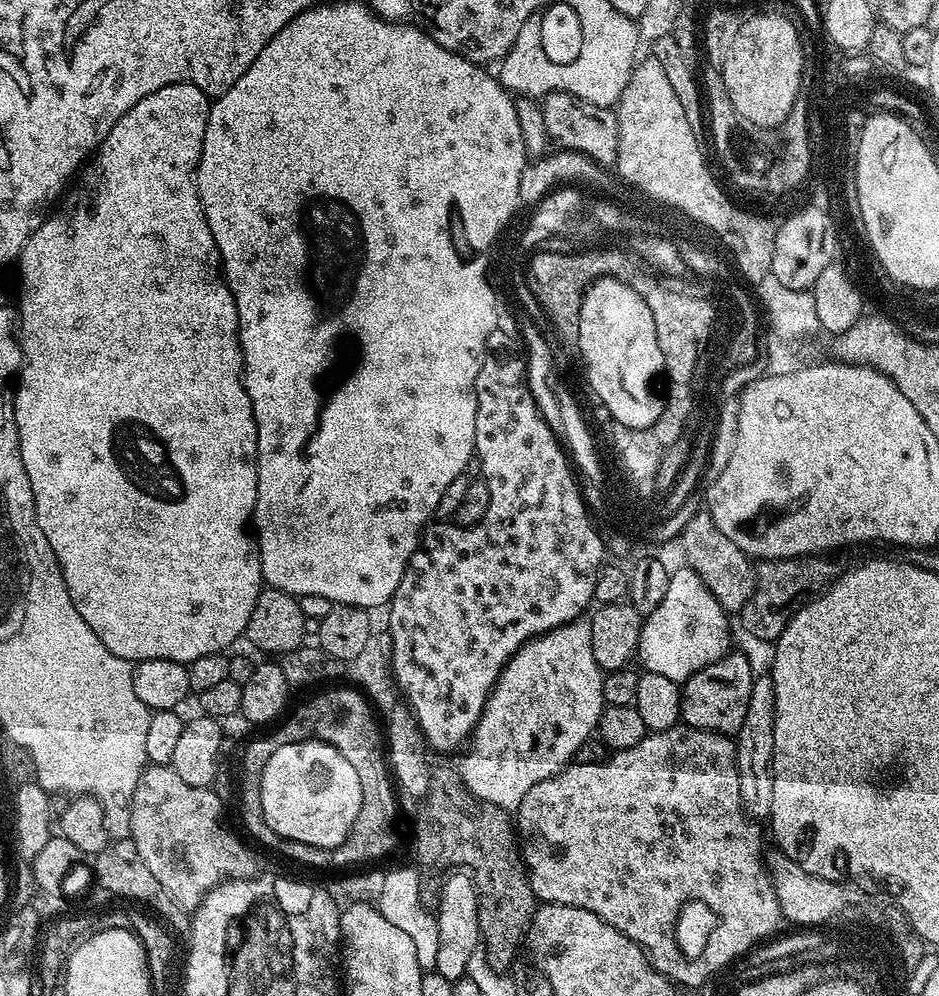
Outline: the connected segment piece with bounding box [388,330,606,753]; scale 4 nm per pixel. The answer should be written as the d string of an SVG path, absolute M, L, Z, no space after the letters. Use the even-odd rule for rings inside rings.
M503 330L490 334L488 349L484 352L484 360L480 364L476 379L476 417L474 418L476 451L474 456L478 464L480 460L480 468L484 471L481 472L482 478L490 490L490 510L486 510L482 522L469 528L464 528L455 522L429 523L428 527L424 529L424 535L420 538L420 544L414 550L414 554L402 574L402 582L398 582L398 590L394 590L388 604L390 634L392 635L392 677L396 679L396 686L403 703L411 708L424 735L424 741L427 742L433 753L456 751L459 753L469 743L472 733L476 730L476 723L480 720L482 710L488 701L488 695L491 694L492 687L496 685L496 680L502 674L508 659L528 640L563 624L569 624L572 620L581 619L589 611L588 604L593 603L592 595L596 579L600 569L606 563L604 546L592 527L589 510L573 467L570 465L567 453L562 449L561 437L557 436L556 431L543 417L539 406L536 405L534 394L531 393L527 378L525 349L522 347L521 341L516 336L515 338Z

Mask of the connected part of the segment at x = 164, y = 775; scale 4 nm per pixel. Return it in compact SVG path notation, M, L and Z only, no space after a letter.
M154 764L144 769L142 778L134 790L132 806L128 809L130 838L146 862L150 874L158 878L164 894L170 896L178 909L194 910L212 888L229 878L251 878L257 875L256 860L248 856L248 848L224 825L220 813L220 800L212 788L190 786L178 778L178 774L167 764Z

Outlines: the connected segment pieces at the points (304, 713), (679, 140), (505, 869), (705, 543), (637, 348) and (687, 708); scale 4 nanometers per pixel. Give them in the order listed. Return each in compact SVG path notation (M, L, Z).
M355 687L332 688L329 692L320 692L309 704L304 704L292 716L292 728L280 728L273 736L260 736L252 740L244 748L244 777L240 780L240 812L244 815L244 824L248 832L260 844L269 844L277 848L288 860L297 860L300 864L312 868L344 868L347 864L364 864L367 860L376 860L379 856L388 856L396 848L396 810L398 800L388 800L388 796L372 796L372 804L368 804L368 816L361 812L354 822L352 832L347 840L343 840L337 848L320 848L320 856L312 856L308 846L302 842L294 842L290 838L282 838L270 830L262 814L262 794L260 793L260 775L274 754L276 745L293 744L295 740L306 740L315 737L334 745L354 766L358 773L358 782L372 784L372 792L393 792L394 781L386 759L386 744L382 739L382 728L376 724L377 713L367 696Z
M647 58L633 67L632 76L628 79L628 85L622 90L620 101L614 106L616 121L618 122L618 154L614 165L622 179L628 183L629 189L651 192L653 196L659 196L661 200L668 200L668 203L677 204L685 211L691 212L698 220L705 224L711 224L712 228L720 231L725 240L776 240L775 223L771 224L764 216L751 216L740 208L731 204L729 193L725 192L720 196L724 188L716 183L710 169L704 165L704 152L700 149L698 132L691 128L686 120L685 111L678 102L678 96L670 86L666 73L662 70L659 62L653 58Z
M437 767L433 771L432 788L426 800L427 803L432 803L432 812L424 812L416 820L417 854L441 856L446 863L456 864L452 866L459 866L474 874L482 947L492 967L499 970L511 969L524 943L524 937L528 935L528 928L532 925L532 916L536 913L538 901L528 881L528 870L524 867L523 856L520 855L518 833L509 809L499 808L472 795L464 787L464 780L455 767Z
M699 510L693 514L678 537L678 544L684 547L687 567L695 570L698 578L706 582L710 594L718 598L724 611L739 614L756 589L756 570L750 557L738 550L738 546L734 546L734 542L730 542L730 538L726 538L726 534L718 530L718 526L714 526L707 510Z
M609 274L585 290L578 318L578 356L584 359L587 387L600 392L612 408L613 418L620 417L628 429L653 426L664 409L661 393L652 392L652 380L661 379L664 371L664 355L656 346L655 330L650 306L626 282Z
M736 650L698 670L688 680L683 681L680 694L680 719L690 728L701 728L707 732L734 734L746 718L746 706L750 706L750 690L754 671L752 664Z

